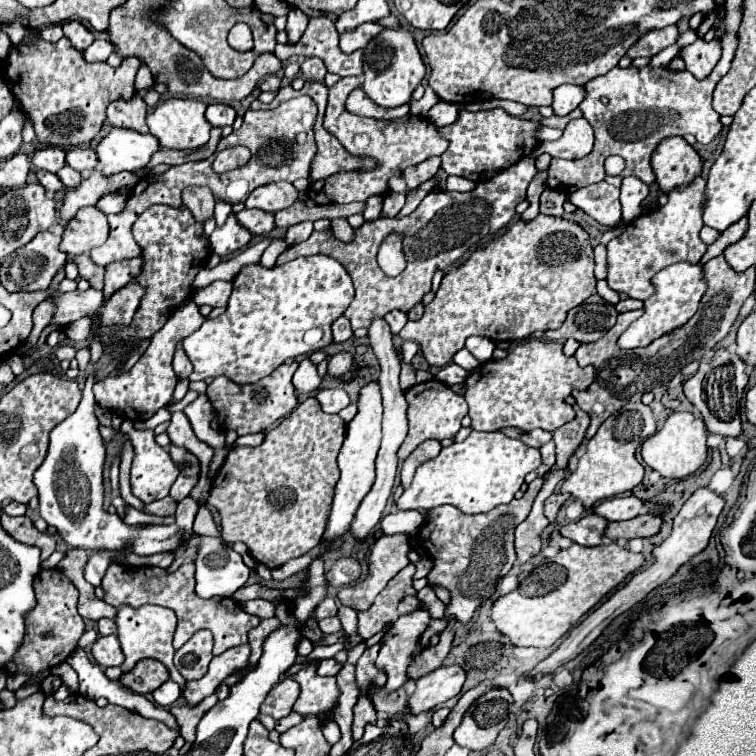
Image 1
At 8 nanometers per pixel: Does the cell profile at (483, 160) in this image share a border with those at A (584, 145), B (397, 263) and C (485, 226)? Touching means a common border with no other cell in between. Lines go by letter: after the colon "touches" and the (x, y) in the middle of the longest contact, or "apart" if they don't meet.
A: touches (546, 140)
B: apart
C: touches (505, 169)

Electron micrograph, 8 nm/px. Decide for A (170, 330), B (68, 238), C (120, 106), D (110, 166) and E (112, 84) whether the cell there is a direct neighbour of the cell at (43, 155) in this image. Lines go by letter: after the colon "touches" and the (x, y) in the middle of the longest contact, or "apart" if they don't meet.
A: apart
B: apart
C: apart
D: apart
E: touches (55, 147)

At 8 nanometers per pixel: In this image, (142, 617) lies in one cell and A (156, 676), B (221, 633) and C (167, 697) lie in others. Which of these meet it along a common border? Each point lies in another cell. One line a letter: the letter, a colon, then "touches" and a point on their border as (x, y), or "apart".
A: touches (155, 660)
B: touches (161, 606)
C: touches (177, 683)

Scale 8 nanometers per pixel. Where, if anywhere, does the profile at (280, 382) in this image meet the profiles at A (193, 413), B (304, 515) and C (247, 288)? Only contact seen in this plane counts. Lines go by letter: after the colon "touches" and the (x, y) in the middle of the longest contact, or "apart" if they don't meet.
A: touches (211, 404)
B: touches (282, 418)
C: touches (252, 382)

